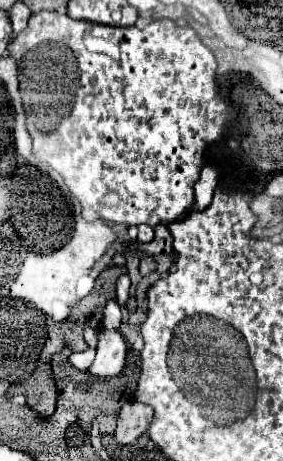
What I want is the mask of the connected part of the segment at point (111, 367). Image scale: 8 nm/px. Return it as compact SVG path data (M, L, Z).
M100 331L98 333L98 353L90 365L94 377L114 377L122 371L126 361L126 341L118 331Z

